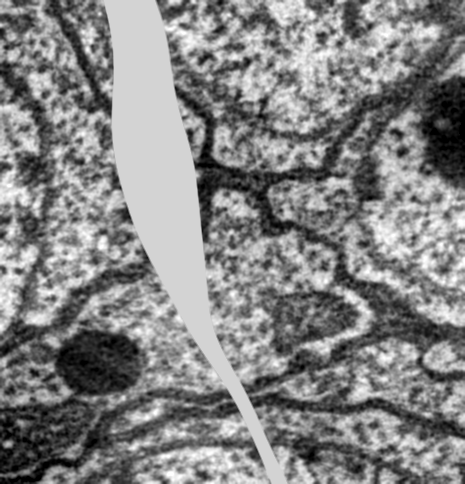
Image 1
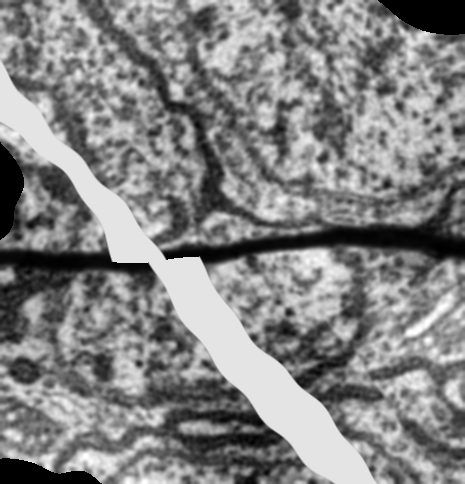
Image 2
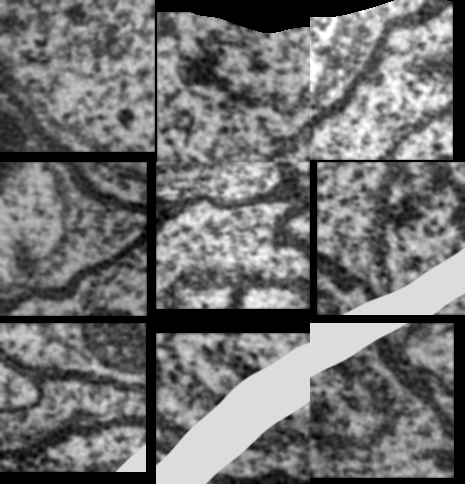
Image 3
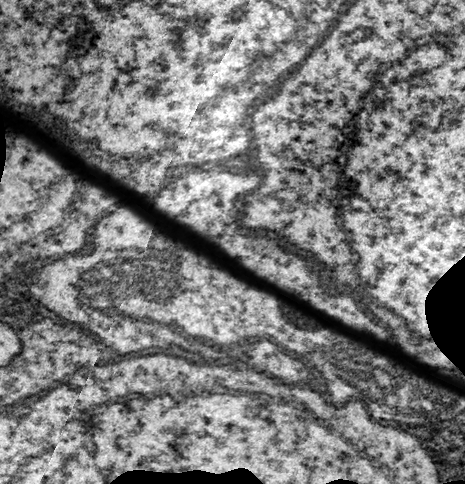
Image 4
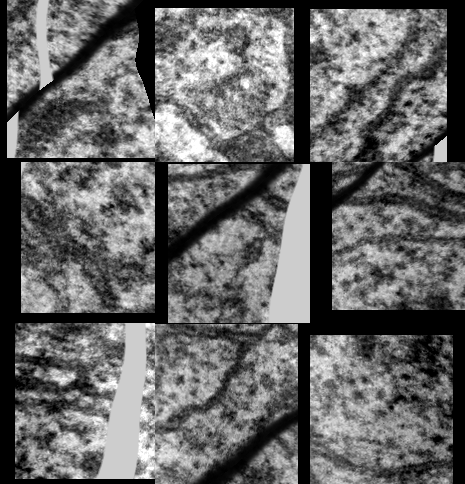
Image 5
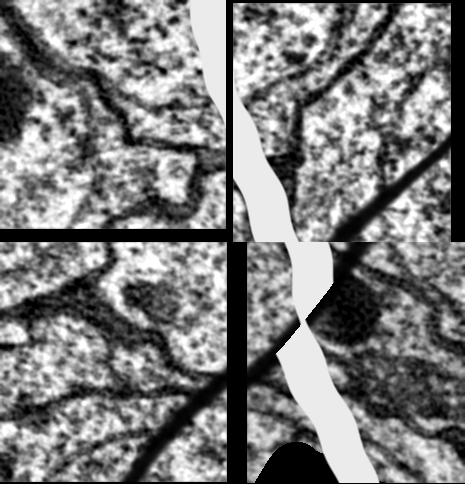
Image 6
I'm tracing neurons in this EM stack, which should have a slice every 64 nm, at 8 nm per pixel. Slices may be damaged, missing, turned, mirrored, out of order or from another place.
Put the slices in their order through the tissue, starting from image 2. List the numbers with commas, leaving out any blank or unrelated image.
2, 5, 3, 4, 1, 6

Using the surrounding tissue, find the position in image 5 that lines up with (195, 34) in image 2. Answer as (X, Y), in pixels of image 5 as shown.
(411, 13)

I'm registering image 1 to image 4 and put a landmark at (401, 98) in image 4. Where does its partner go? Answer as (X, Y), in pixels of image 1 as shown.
(0, 133)

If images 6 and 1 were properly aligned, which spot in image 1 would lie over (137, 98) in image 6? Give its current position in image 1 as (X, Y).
(321, 124)

